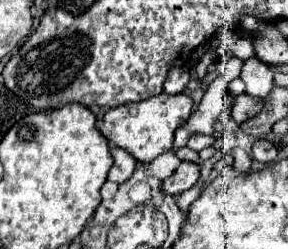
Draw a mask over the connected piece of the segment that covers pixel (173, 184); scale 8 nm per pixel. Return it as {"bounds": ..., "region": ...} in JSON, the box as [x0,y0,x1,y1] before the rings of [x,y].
{"bounds":[161,161,199,195],"region":[[[183,161],[183,163],[175,169],[175,173],[163,181],[161,189],[163,189],[165,195],[179,195],[179,193],[183,193],[185,189],[193,187],[193,185],[197,183],[197,179],[199,179],[199,167],[197,167],[195,163]]]}

